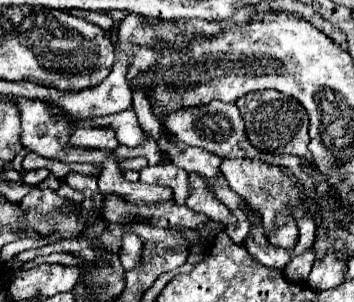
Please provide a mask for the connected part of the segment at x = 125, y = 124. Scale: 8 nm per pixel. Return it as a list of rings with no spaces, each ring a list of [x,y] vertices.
[[[128,108],[128,110],[120,112],[120,114],[114,114],[114,116],[86,120],[86,122],[82,122],[82,126],[112,128],[116,132],[116,138],[120,140],[120,144],[124,144],[128,148],[138,148],[148,140],[148,134],[140,128],[136,112],[132,108]]]

